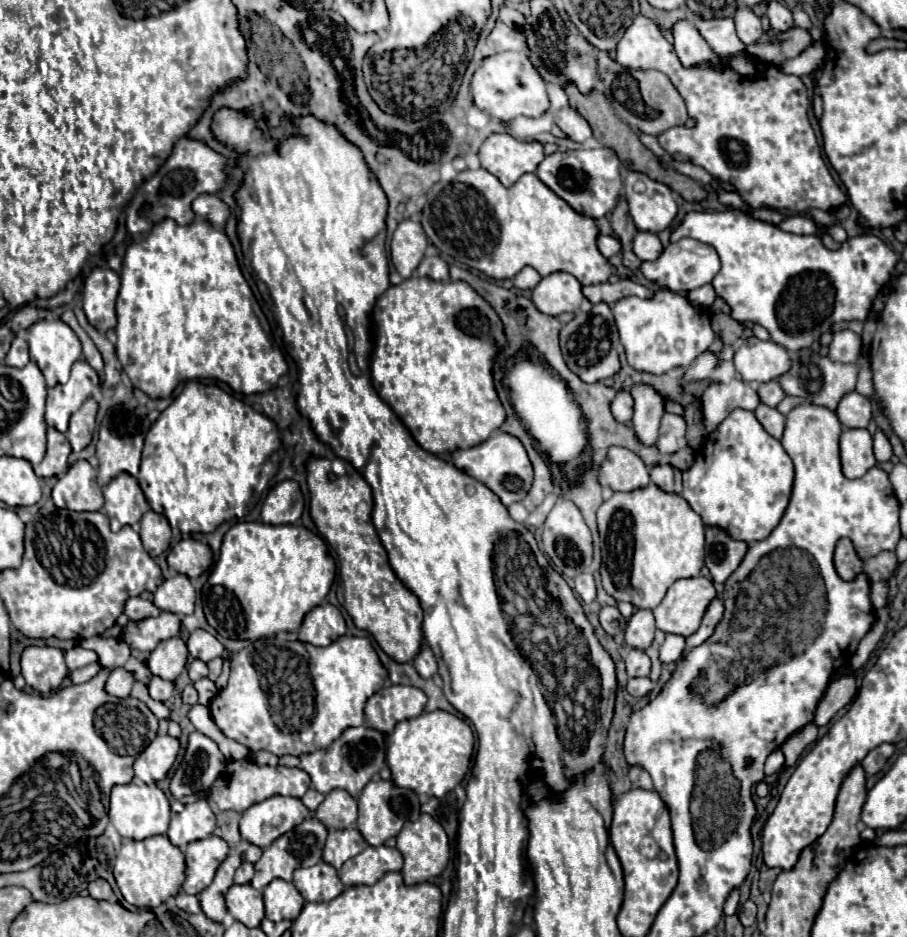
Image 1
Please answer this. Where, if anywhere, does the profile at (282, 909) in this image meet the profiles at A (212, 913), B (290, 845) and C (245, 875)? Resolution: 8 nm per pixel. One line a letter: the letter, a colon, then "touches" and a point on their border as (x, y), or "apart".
A: apart
B: touches (277, 878)
C: apart

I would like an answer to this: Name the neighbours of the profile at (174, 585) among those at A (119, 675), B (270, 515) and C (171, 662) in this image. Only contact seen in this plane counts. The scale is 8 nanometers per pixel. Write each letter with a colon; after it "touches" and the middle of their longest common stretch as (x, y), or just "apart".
A: apart
B: apart
C: apart

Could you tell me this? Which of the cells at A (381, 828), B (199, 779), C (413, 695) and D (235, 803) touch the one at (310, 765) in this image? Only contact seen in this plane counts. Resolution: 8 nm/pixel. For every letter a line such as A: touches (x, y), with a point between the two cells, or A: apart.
A: touches (365, 785)
B: apart
C: touches (375, 729)
D: touches (307, 774)

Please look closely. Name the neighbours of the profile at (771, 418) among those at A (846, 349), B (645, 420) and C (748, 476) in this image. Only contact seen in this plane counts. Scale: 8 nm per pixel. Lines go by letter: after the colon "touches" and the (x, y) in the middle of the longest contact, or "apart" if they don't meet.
A: apart
B: apart
C: touches (764, 428)

